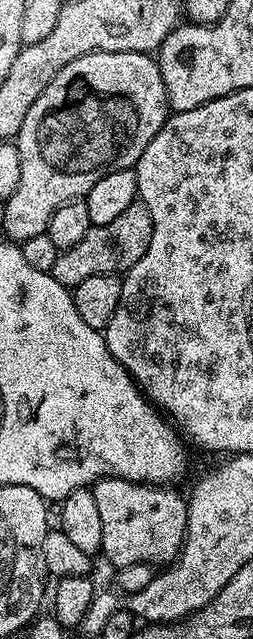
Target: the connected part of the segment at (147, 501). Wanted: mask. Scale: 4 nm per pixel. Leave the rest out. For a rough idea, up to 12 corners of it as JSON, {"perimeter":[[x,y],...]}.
{"perimeter":[[91,485],[113,569],[179,556],[188,501],[175,487]]}

